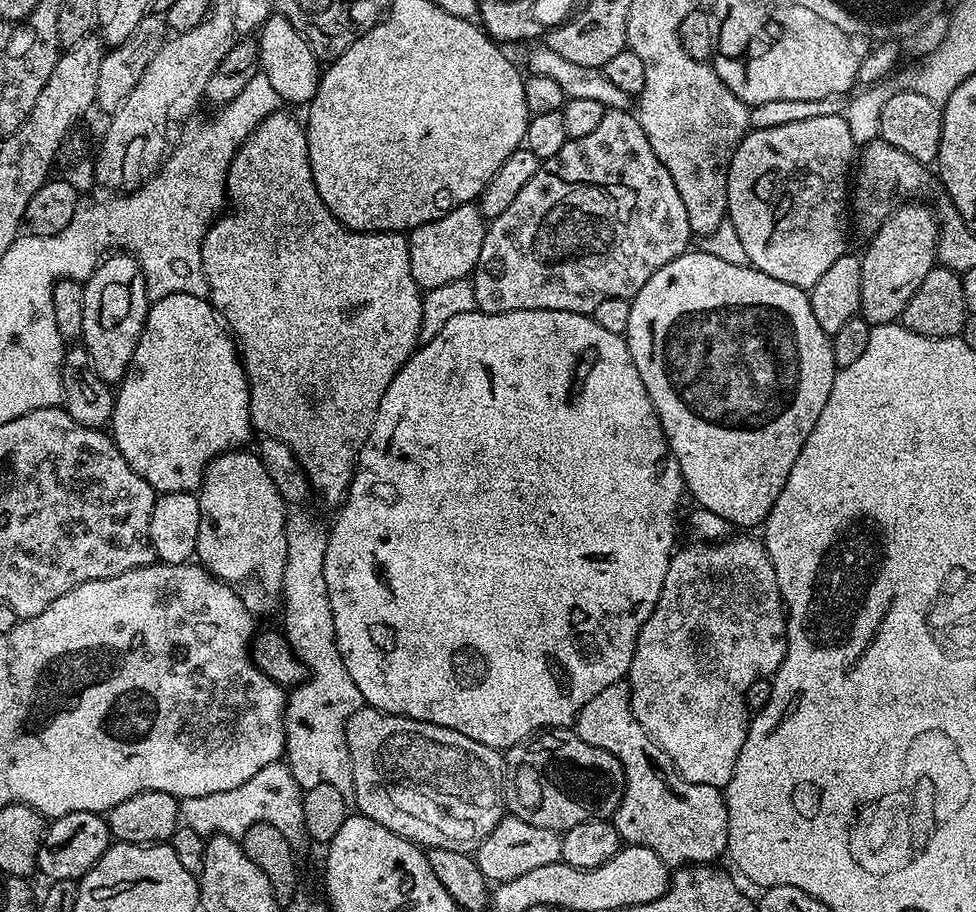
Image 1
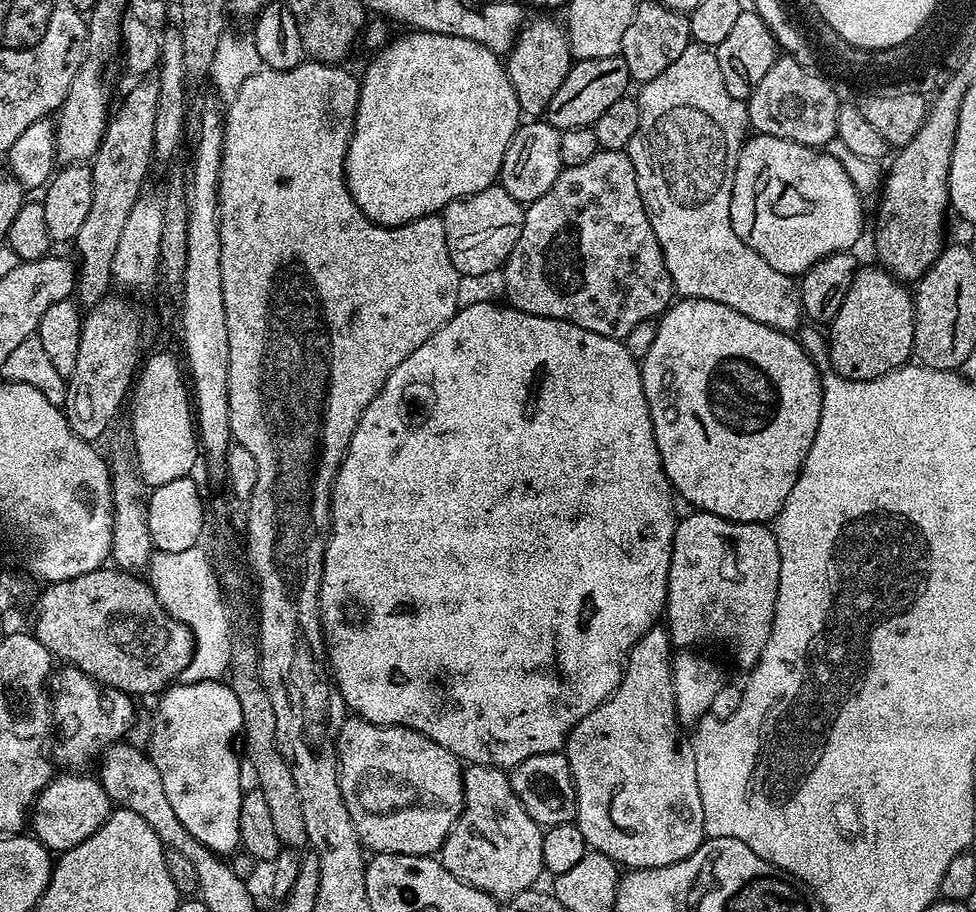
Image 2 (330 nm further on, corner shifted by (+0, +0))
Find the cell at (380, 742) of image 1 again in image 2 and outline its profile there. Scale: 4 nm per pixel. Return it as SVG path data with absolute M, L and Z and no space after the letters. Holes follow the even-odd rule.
M348 718L345 719L336 739L336 758L340 762L340 789L342 798L346 802L346 810L350 810L350 822L354 822L354 830L358 834L360 843L369 853L385 852L386 854L410 854L411 856L432 856L439 853L444 839L448 837L454 822L460 816L460 811L464 809L462 764L454 754L450 754L450 750L438 746L438 742L418 734L413 728L400 728L396 724L371 724L368 720Z

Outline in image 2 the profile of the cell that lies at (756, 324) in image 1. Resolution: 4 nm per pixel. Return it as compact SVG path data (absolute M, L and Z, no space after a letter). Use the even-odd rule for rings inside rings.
M680 298L669 307L668 311L659 317L656 325L656 337L654 343L650 346L650 350L644 355L644 359L639 361L640 373L642 374L642 386L646 394L646 402L650 406L650 418L654 426L654 438L658 446L658 454L662 458L662 466L664 472L668 476L668 480L673 489L682 498L686 498L692 503L693 509L701 512L709 512L717 515L718 518L733 520L735 523L756 523L767 525L769 522L775 521L776 516L782 510L782 506L786 502L786 498L790 498L790 490L794 490L794 482L800 477L800 468L804 465L806 454L810 450L810 442L814 442L814 434L818 434L818 418L822 414L822 394L824 393L824 382L822 379L821 369L816 369L814 361L808 357L808 352L802 345L796 341L797 337L792 334L777 331L776 328L770 328L760 322L754 322L752 318L746 318L746 314L738 314L738 310L730 310L730 306L722 306L722 302L710 302L706 298Z

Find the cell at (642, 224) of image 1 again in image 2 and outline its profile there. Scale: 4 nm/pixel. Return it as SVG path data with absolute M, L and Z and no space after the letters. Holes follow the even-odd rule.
M601 150L594 154L594 158L582 162L582 166L561 168L554 186L550 186L550 190L546 190L546 194L542 194L542 198L538 198L524 208L522 234L518 234L518 242L514 242L514 250L510 250L508 259L502 265L502 271L506 300L511 307L526 314L545 316L555 320L569 320L571 324L582 326L594 334L602 334L606 338L614 338L618 341L623 341L624 336L630 334L630 330L634 330L634 326L638 326L638 322L656 320L661 314L667 312L674 300L672 279L666 270L662 250L658 246L658 238L654 238L654 230L650 226L642 202L642 194L638 194L638 178L627 151L605 152Z

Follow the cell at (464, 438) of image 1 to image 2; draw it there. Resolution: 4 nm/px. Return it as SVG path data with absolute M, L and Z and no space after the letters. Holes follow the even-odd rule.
M497 302L497 303L494 303L494 304L479 304L479 305L478 305L478 306L470 306L470 307L469 307L469 308L462 308L462 309L459 309L459 311L457 311L457 313L456 313L456 316L455 316L455 317L454 317L454 318L450 318L450 322L446 322L446 323L445 323L445 324L444 324L444 325L443 325L443 326L441 326L441 327L440 327L440 329L438 329L438 331L437 331L437 332L436 332L436 333L435 333L435 334L434 334L434 335L432 335L432 336L431 336L431 337L430 337L430 338L426 338L426 342L422 342L422 346L418 346L418 350L414 350L414 354L410 354L410 358L406 358L406 359L405 359L405 360L404 360L404 361L403 361L403 362L401 362L401 364L400 364L400 365L399 365L399 366L397 366L397 368L395 368L395 369L394 369L394 371L393 371L393 372L392 372L392 373L391 373L391 374L390 374L390 378L386 378L386 382L385 382L385 383L384 383L384 385L383 385L383 386L382 386L382 390L381 390L381 391L380 391L380 393L379 393L379 394L378 394L378 395L377 395L377 396L375 396L375 397L374 397L374 399L372 399L372 401L371 401L371 402L370 402L370 406L366 406L366 410L365 410L365 411L364 411L364 413L363 413L363 414L362 414L362 418L361 418L361 419L360 419L360 421L359 421L359 422L358 422L358 426L357 426L357 427L356 427L356 429L355 429L355 430L354 430L354 434L353 434L353 435L352 435L352 437L351 437L351 438L350 438L350 442L349 442L349 443L348 443L348 450L347 450L347 452L345 452L345 453L344 453L344 457L343 457L343 458L342 458L342 462L341 462L341 463L340 463L340 469L338 469L338 471L336 471L336 478L335 478L335 480L333 480L333 481L332 481L332 511L331 511L331 513L330 513L330 535L329 535L329 537L328 537L328 545L327 545L327 546L326 546L326 547L324 547L324 565L323 565L323 566L322 566L322 578L321 578L321 579L320 579L320 627L321 627L321 629L322 629L322 635L323 635L323 637L324 637L324 642L325 642L325 645L326 645L326 664L327 664L327 667L328 667L328 668L329 668L329 669L330 669L330 676L331 676L331 679L332 679L332 680L333 680L333 681L334 681L334 683L335 683L335 685L336 685L336 689L338 689L338 690L339 690L339 692L340 692L340 693L341 693L341 694L342 694L342 698L343 698L343 699L344 699L344 706L345 706L345 709L348 709L348 710L351 710L351 711L352 711L352 708L353 708L353 710L354 710L354 711L356 711L356 712L353 712L353 713L355 713L355 715L356 715L356 716L357 716L357 717L359 717L359 719L362 719L362 720L368 720L368 721L370 721L370 722L371 722L371 724L396 724L396 725L397 725L397 726L398 726L398 727L400 727L400 728L413 728L413 729L414 729L414 730L415 730L415 732L417 732L417 733L418 733L418 734L422 734L422 735L423 735L423 736L425 736L425 737L426 737L426 738L430 738L430 739L431 739L431 740L433 740L433 741L434 741L434 742L438 742L438 746L442 746L442 747L443 747L443 748L445 748L445 749L446 749L446 750L450 750L450 754L454 754L454 755L455 755L455 756L456 756L456 759L457 759L457 760L459 760L459 761L461 761L461 762L467 762L467 763L468 763L468 764L488 764L488 765L489 765L489 766L491 766L491 767L492 767L492 768L502 768L502 769L505 769L505 770L510 770L510 769L511 769L511 768L513 768L513 766L515 766L515 764L517 764L517 763L518 763L518 762L522 762L522 761L523 761L523 760L525 760L525 759L526 759L526 758L530 758L530 757L531 757L531 756L533 756L533 755L534 755L534 754L546 754L546 753L547 753L547 752L558 752L558 751L561 751L561 749L563 749L563 748L564 748L564 747L565 747L565 744L566 744L566 741L567 741L567 738L568 738L568 736L569 736L569 734L570 734L570 733L572 733L572 728L573 728L573 726L575 726L575 725L576 725L576 723L578 723L578 721L580 721L580 720L581 720L581 719L582 719L582 718L586 718L586 714L590 714L590 710L594 710L594 709L595 709L595 708L597 708L597 706L598 706L598 705L600 705L600 703L602 703L602 701L604 701L604 700L605 700L605 698L607 698L607 696L608 696L608 695L610 695L610 693L612 693L612 691L614 691L614 690L615 690L615 689L616 689L616 688L617 688L617 687L618 687L618 685L620 685L620 678L621 678L621 676L623 676L623 674L624 674L624 665L625 665L625 663L626 663L626 661L627 661L627 659L628 659L628 652L629 652L629 651L630 651L630 650L631 650L631 648L632 648L632 647L633 647L633 646L635 646L635 645L636 645L636 643L637 643L637 642L638 642L638 638L642 638L642 634L646 634L646 630L650 630L650 629L651 629L651 628L652 628L652 627L653 627L653 626L654 626L654 625L655 625L655 624L656 624L656 623L657 623L657 621L659 621L659 620L656 620L656 619L658 619L658 618L659 618L659 616L660 616L660 619L661 619L661 616L662 616L662 613L663 613L663 612L664 612L664 611L665 611L665 608L666 608L666 605L667 605L667 603L668 603L668 575L669 575L669 574L670 574L670 554L671 554L671 553L672 553L672 539L673 539L673 538L674 538L674 534L675 534L675 528L676 528L676 526L677 526L677 518L676 518L676 515L675 515L675 514L674 514L674 510L673 510L673 509L672 509L672 497L673 497L673 495L674 495L674 489L673 489L673 486L672 486L672 484L671 484L671 483L670 483L670 481L669 481L669 480L668 480L668 476L667 476L667 474L665 474L665 472L664 472L664 467L663 467L663 466L662 466L662 458L661 458L661 457L660 457L660 455L659 455L659 454L658 454L658 446L657 446L657 445L656 445L656 439L655 439L655 438L654 438L654 426L653 426L653 425L652 425L652 419L651 419L651 418L650 418L650 406L649 406L649 405L648 405L648 403L647 403L647 402L646 402L646 394L645 394L645 393L644 393L644 387L643 387L643 386L642 386L642 374L641 374L641 373L640 373L640 365L639 365L639 363L638 363L638 361L637 361L637 360L636 360L636 359L635 359L635 358L634 358L634 357L633 357L633 356L631 356L631 354L629 354L629 353L628 353L628 351L627 351L627 350L626 350L626 346L625 346L625 345L624 345L624 344L623 344L623 342L621 342L621 341L618 341L618 340L615 340L615 339L614 339L614 338L606 338L606 337L605 337L605 336L603 336L603 335L602 335L602 334L594 334L594 333L593 333L593 332L591 332L591 331L590 331L590 330L586 330L586 329L585 329L585 328L583 328L583 327L582 327L582 326L578 326L578 325L577 325L577 324L571 324L571 322L569 322L569 320L555 320L555 319L554 319L554 318L546 318L546 317L545 317L545 316L535 316L535 315L534 315L534 314L526 314L526 313L525 313L525 312L520 312L520 311L518 311L518 309L517 309L517 308L513 308L513 307L511 307L511 306L505 306L505 305L504 305L504 304L503 304L503 303L500 303L500 302Z

